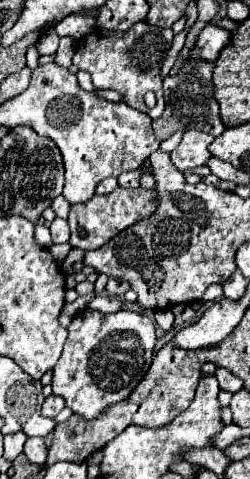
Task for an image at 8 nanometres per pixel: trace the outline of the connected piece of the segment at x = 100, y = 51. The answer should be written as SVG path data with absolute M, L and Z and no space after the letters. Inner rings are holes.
M146 22L134 24L126 32L112 32L112 30L100 30L94 28L86 38L82 38L74 52L74 66L80 70L86 70L92 76L92 82L98 90L116 90L124 96L124 102L144 114L148 114L152 120L160 118L164 112L164 98L162 98L162 78L160 78L160 66L166 58L166 52L172 44L174 32L170 28L156 28ZM148 90L156 92L156 106L148 108L144 104L144 94Z

